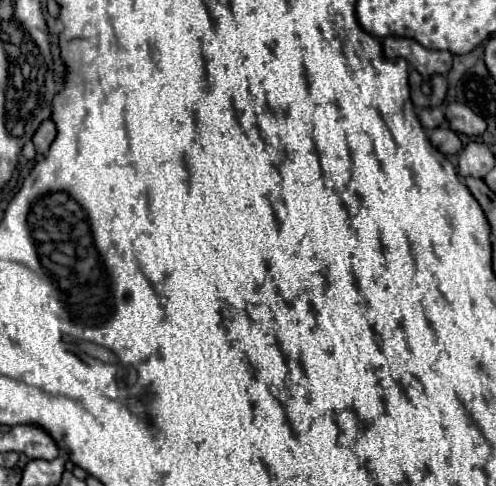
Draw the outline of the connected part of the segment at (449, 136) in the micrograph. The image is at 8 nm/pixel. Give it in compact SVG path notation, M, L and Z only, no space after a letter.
M441 126L441 128L435 128L431 132L431 144L441 152L441 154L459 154L463 144L457 136L457 132L453 132L451 128L447 126Z

